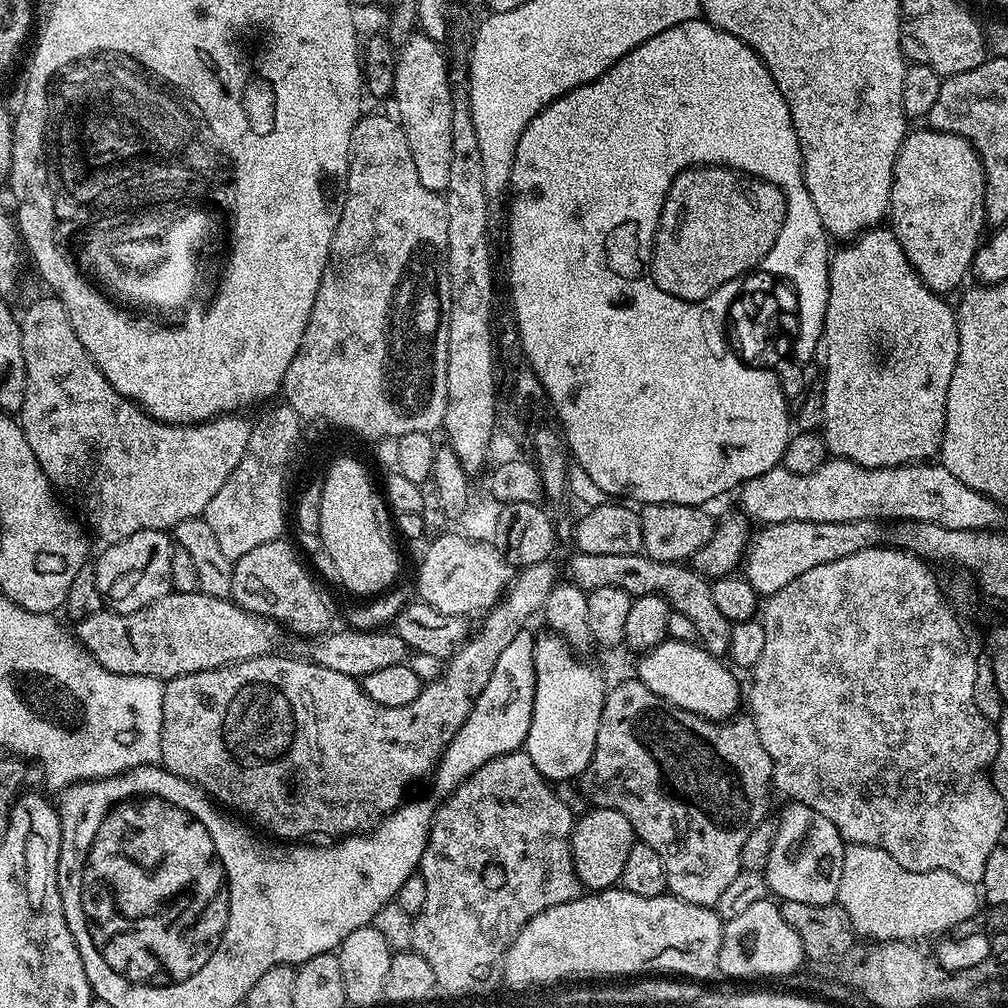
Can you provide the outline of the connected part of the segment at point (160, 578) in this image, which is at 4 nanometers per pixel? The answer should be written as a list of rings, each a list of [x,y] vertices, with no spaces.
[[[140,528],[138,534],[122,538],[116,544],[107,545],[104,553],[94,561],[98,590],[105,605],[111,611],[130,614],[150,606],[158,598],[173,591],[172,586],[172,549],[174,540],[167,531],[158,528]]]

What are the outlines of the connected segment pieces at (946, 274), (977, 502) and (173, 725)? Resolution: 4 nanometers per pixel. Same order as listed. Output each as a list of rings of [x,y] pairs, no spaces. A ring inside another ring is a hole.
[[[921,126],[917,132],[909,131],[905,135],[902,146],[896,155],[896,165],[894,166],[894,174],[892,175],[892,193],[890,194],[890,227],[892,233],[898,238],[898,242],[902,246],[902,250],[906,254],[906,258],[914,266],[914,270],[922,278],[922,282],[926,282],[926,286],[930,290],[941,294],[949,294],[964,280],[964,275],[972,272],[972,259],[976,257],[976,249],[981,247],[982,239],[980,235],[986,229],[986,217],[984,214],[984,167],[980,161],[980,153],[976,151],[976,147],[966,138],[962,138],[958,134],[950,134],[949,132],[939,132],[927,126]]]
[[[829,458],[814,474],[794,474],[782,466],[766,470],[758,478],[750,478],[739,489],[740,508],[749,521],[757,525],[767,526],[778,522],[846,522],[847,520],[870,520],[883,518],[888,522],[911,522],[921,520],[938,526],[946,526],[946,530],[992,530],[1000,520],[1001,505],[978,490],[970,490],[950,470],[946,470],[939,462],[921,462],[918,464],[899,464],[893,468],[863,468],[849,460]]]
[[[551,559],[530,565],[529,568],[521,568],[515,573],[514,579],[508,585],[503,597],[492,608],[483,613],[484,621],[480,629],[469,635],[468,641],[453,652],[450,659],[444,665],[444,672],[434,682],[424,684],[420,689],[418,698],[410,702],[410,706],[378,706],[364,693],[361,681],[355,676],[338,674],[338,670],[326,670],[326,666],[313,664],[307,658],[295,660],[292,656],[259,656],[242,662],[227,664],[214,670],[198,670],[194,674],[182,674],[178,678],[167,681],[164,684],[162,694],[162,754],[160,764],[170,774],[178,774],[178,778],[186,778],[192,784],[203,788],[213,800],[219,802],[225,809],[233,808],[241,817],[247,818],[257,829],[263,830],[269,837],[280,842],[308,842],[313,838],[343,838],[363,834],[376,827],[384,817],[395,812],[401,804],[405,803],[409,795],[408,787],[415,780],[423,776],[431,777],[440,758],[443,756],[446,746],[458,734],[460,727],[466,722],[466,718],[472,712],[474,702],[482,690],[486,690],[486,682],[490,682],[490,674],[494,674],[494,666],[498,666],[498,658],[502,650],[506,650],[507,644],[518,634],[525,631],[528,619],[539,613],[544,607],[546,598],[550,594],[552,585],[557,581],[556,568]]]

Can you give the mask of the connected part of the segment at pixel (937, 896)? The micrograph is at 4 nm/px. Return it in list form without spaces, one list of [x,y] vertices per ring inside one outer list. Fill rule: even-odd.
[[[848,844],[842,858],[842,882],[838,882],[836,900],[840,907],[846,910],[846,914],[850,914],[852,930],[857,937],[867,938],[869,941],[924,942],[957,928],[959,924],[974,916],[978,905],[978,892],[973,885],[946,870],[911,872],[898,866],[898,862],[894,862],[894,858],[886,854],[886,850],[878,850],[865,844]]]

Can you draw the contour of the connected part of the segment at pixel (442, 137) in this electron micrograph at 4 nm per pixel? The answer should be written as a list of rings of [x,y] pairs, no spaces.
[[[413,34],[399,49],[396,57],[396,77],[392,96],[396,100],[398,123],[406,134],[406,142],[410,146],[410,154],[414,158],[414,167],[418,170],[418,178],[422,186],[431,192],[443,193],[450,175],[450,86],[448,85],[448,66],[446,52],[439,43],[423,34]]]

